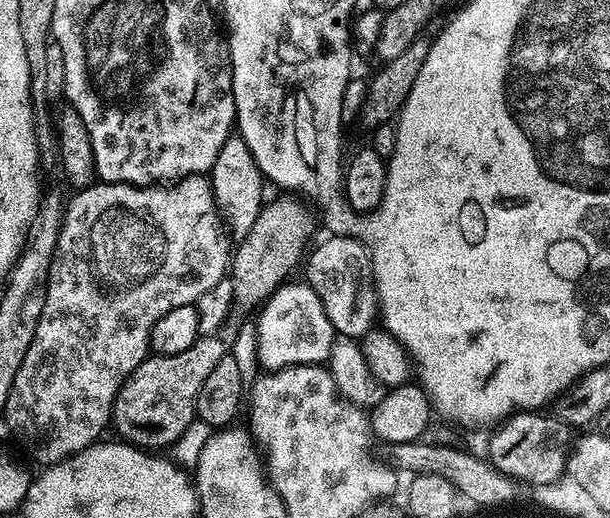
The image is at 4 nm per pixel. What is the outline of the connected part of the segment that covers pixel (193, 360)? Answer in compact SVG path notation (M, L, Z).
M199 339L196 343L192 343L192 347L188 347L188 351L180 351L180 355L148 355L129 373L126 377L126 381L120 387L120 391L116 395L112 406L112 429L115 429L115 431L122 436L119 438L121 438L125 444L133 445L147 451L166 451L178 442L180 435L184 435L184 431L188 431L188 427L196 420L194 404L196 403L196 395L200 395L200 387L204 387L204 379L208 379L209 373L212 372L212 367L216 367L216 363L220 363L220 359L224 359L228 355L227 342L225 341L224 343L218 340L222 339Z

